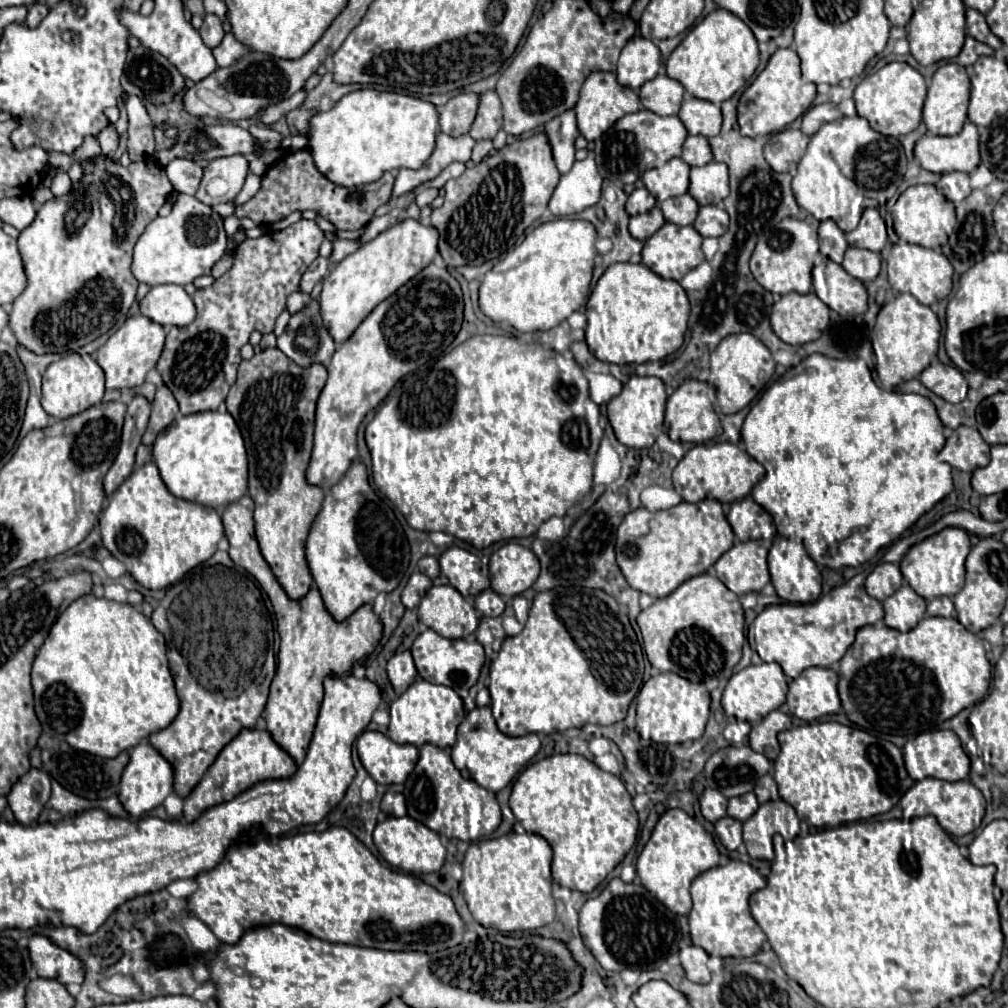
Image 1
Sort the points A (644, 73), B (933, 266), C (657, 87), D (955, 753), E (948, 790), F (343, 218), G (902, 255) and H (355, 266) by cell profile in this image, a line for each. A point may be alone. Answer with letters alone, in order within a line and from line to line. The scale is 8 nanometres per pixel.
A
B G
C
D
E
F
H

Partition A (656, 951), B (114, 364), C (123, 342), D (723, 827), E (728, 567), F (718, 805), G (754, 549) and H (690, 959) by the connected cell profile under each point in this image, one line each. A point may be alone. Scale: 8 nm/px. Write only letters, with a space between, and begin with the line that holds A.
A
B C
D
E G
F
H

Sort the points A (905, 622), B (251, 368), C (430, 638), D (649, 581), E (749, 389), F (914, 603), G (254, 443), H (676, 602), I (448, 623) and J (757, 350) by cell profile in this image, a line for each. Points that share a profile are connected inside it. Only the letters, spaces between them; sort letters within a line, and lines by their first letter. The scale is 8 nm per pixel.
A F
B G
C
D
E J
H
I

